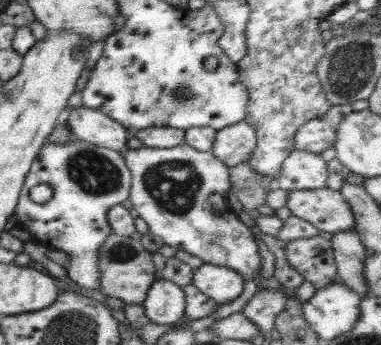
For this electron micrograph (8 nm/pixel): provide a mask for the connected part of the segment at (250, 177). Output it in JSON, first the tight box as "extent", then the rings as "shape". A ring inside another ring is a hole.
{"extent":[229,162,276,211],"shape":[[[247,162],[229,168],[229,174],[231,190],[246,211],[266,203],[266,194],[275,188],[274,181],[276,177],[258,173],[255,169],[249,167]]]}

